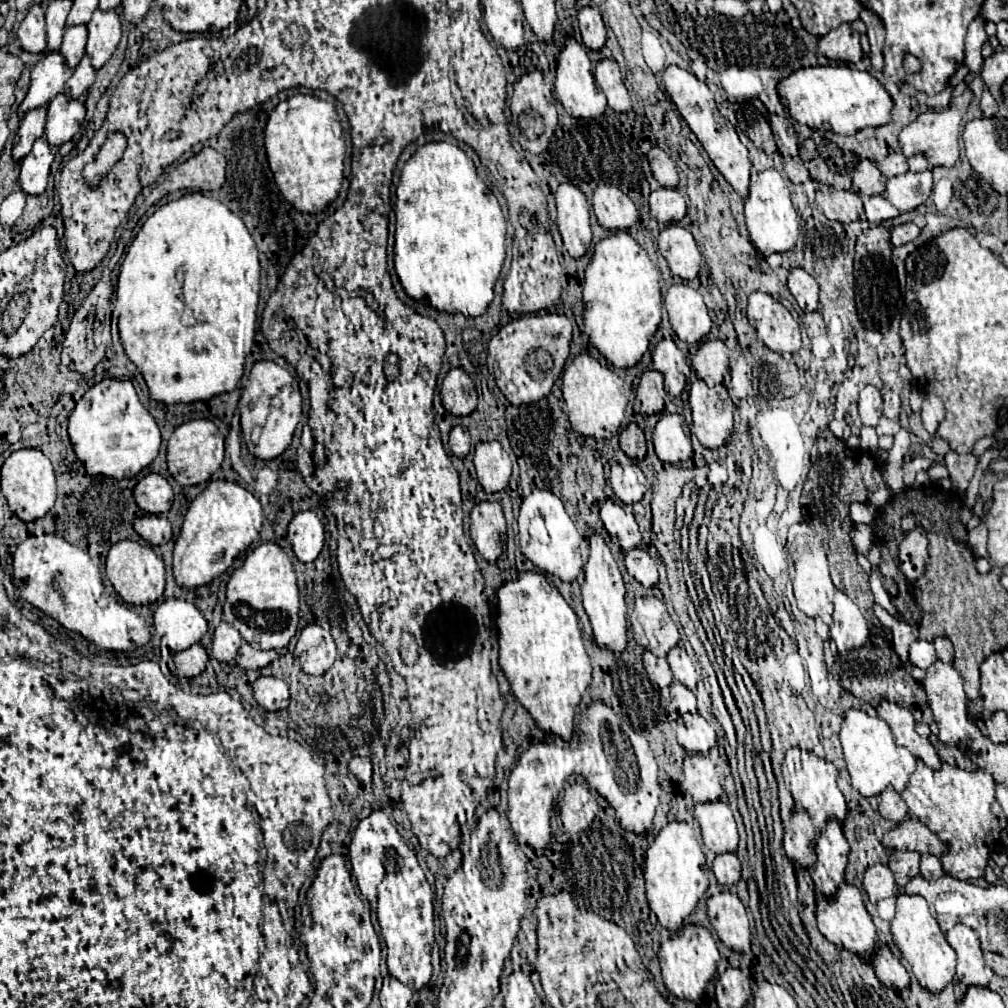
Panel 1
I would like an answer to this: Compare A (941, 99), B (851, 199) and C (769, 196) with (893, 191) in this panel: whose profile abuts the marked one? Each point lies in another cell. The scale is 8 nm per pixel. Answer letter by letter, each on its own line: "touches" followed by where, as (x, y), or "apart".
A: apart
B: apart
C: apart

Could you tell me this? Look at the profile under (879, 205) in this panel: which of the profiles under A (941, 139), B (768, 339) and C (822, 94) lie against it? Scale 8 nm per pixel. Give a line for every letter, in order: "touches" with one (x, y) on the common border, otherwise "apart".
A: apart
B: apart
C: apart

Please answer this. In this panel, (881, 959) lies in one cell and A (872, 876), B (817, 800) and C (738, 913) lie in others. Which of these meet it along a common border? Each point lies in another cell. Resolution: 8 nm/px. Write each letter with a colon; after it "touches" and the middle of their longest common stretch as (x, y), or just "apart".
A: apart
B: apart
C: apart

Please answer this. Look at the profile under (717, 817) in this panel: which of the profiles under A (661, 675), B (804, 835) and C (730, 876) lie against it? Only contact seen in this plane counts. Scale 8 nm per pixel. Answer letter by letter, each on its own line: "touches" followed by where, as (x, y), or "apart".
A: apart
B: apart
C: touches (726, 852)

